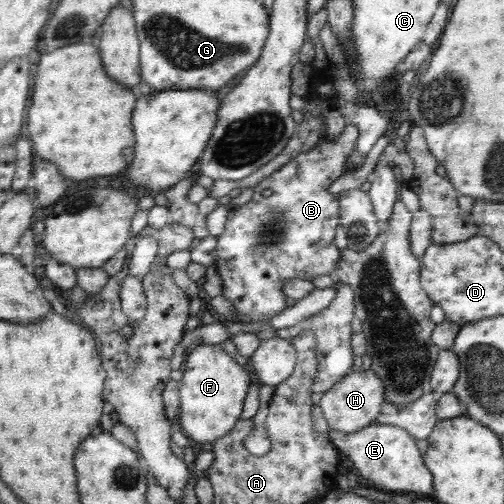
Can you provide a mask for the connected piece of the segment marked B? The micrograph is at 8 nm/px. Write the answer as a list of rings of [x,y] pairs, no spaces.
[[[347,122],[346,127],[342,130],[342,133],[335,140],[326,140],[322,138],[319,142],[307,152],[300,153],[295,158],[292,158],[290,162],[284,164],[278,171],[274,172],[272,175],[264,178],[258,185],[256,185],[254,190],[254,196],[250,202],[242,204],[237,208],[231,208],[228,212],[228,217],[225,222],[225,230],[217,236],[217,245],[216,245],[216,260],[215,260],[215,269],[220,276],[222,281],[223,291],[222,295],[226,300],[230,300],[236,316],[240,318],[240,322],[244,324],[267,324],[276,316],[280,314],[282,310],[286,310],[287,305],[290,303],[288,298],[284,296],[284,285],[288,280],[291,279],[301,279],[306,281],[312,281],[318,276],[330,275],[338,266],[340,262],[340,248],[334,243],[334,236],[336,236],[336,228],[340,225],[340,206],[339,198],[336,195],[330,194],[328,188],[330,184],[333,183],[340,176],[344,175],[349,168],[349,157],[354,150],[357,149],[357,141],[359,138],[359,131],[354,124]]]

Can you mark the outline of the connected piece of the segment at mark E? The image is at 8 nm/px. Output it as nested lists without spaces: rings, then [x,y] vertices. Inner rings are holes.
[[[373,422],[350,434],[328,428],[327,437],[340,452],[347,454],[352,461],[353,471],[359,475],[361,480],[367,480],[378,488],[391,491],[392,494],[416,492],[433,495],[434,477],[426,467],[416,447],[416,441],[400,426]]]

